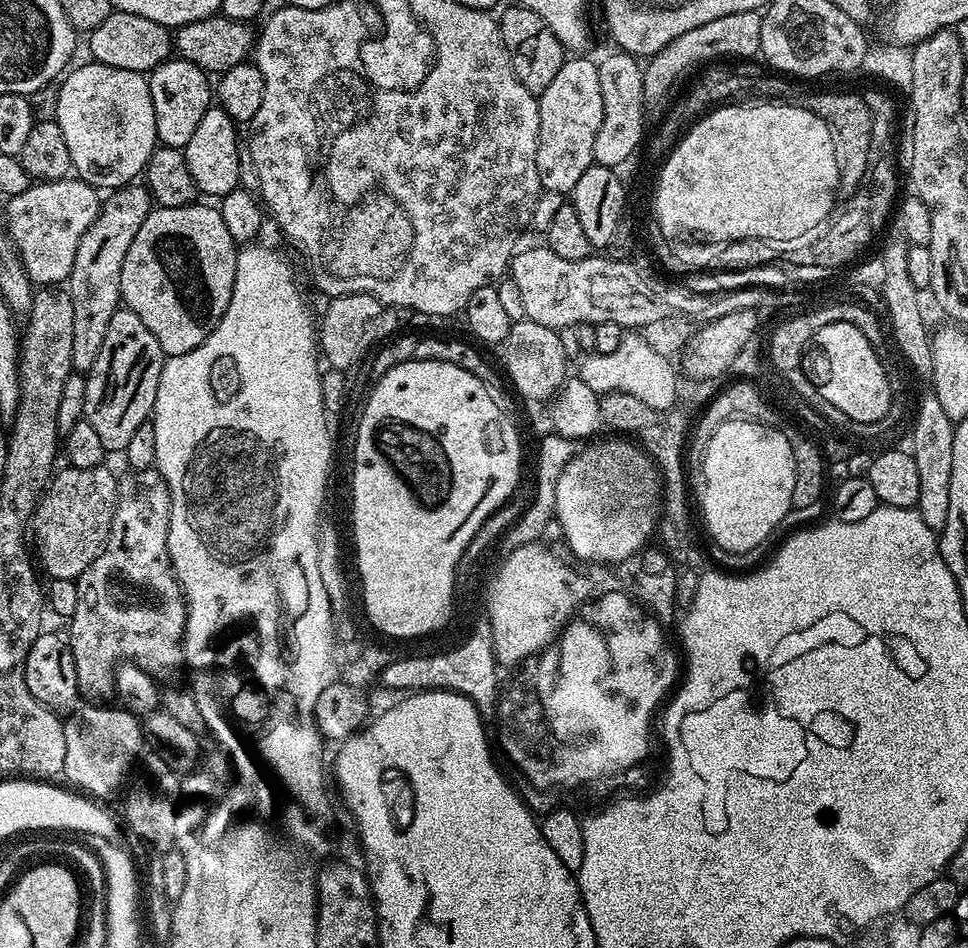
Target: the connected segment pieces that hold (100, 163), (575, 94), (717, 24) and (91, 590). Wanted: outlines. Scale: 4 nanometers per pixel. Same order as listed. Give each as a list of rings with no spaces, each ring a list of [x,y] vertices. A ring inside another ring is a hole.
[[[87,63],[81,68],[73,67],[59,81],[54,119],[66,137],[77,177],[97,190],[123,188],[143,173],[158,146],[154,102],[150,98],[147,79],[141,73]]]
[[[576,54],[565,59],[562,70],[554,77],[550,86],[539,93],[540,125],[538,126],[538,178],[541,189],[548,192],[564,192],[570,194],[574,186],[578,186],[578,178],[586,174],[586,170],[594,163],[594,141],[602,126],[602,89],[598,86],[597,61],[587,60],[584,54]]]
[[[759,11],[726,14],[726,18],[714,18],[714,22],[706,22],[706,26],[694,26],[694,30],[686,30],[686,34],[670,41],[662,51],[657,52],[644,64],[642,98],[645,113],[649,117],[663,117],[677,95],[676,87],[680,83],[683,85],[693,73],[703,69],[709,62],[717,58],[755,57],[762,42],[760,18]]]
[[[148,467],[140,471],[129,471],[129,476],[119,481],[118,495],[116,498],[116,509],[112,519],[112,529],[108,535],[108,541],[104,544],[104,549],[86,566],[86,570],[76,580],[78,586],[78,606],[74,610],[70,621],[72,636],[70,635],[70,647],[74,654],[74,666],[78,674],[78,690],[81,697],[88,702],[108,702],[113,699],[116,690],[116,665],[121,662],[136,664],[142,670],[146,670],[152,676],[163,678],[172,676],[179,668],[185,667],[184,663],[184,623],[188,617],[188,609],[184,603],[184,593],[180,590],[180,584],[176,580],[176,571],[172,568],[172,559],[168,557],[168,527],[170,526],[170,490],[162,478],[162,474],[156,471],[155,467]]]

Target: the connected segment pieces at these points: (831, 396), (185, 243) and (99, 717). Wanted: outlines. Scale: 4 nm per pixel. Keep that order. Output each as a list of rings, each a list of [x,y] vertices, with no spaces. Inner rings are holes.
[[[830,322],[814,334],[806,348],[806,371],[814,389],[856,423],[874,423],[892,409],[892,392],[874,346],[856,326]]]
[[[203,202],[177,208],[153,207],[134,234],[121,272],[123,307],[138,318],[162,346],[165,357],[186,354],[218,326],[230,306],[238,245],[230,238],[219,207]]]
[[[80,706],[64,720],[66,762],[63,779],[68,779],[73,789],[92,798],[114,795],[140,752],[141,721],[123,706],[108,707],[112,706]]]

